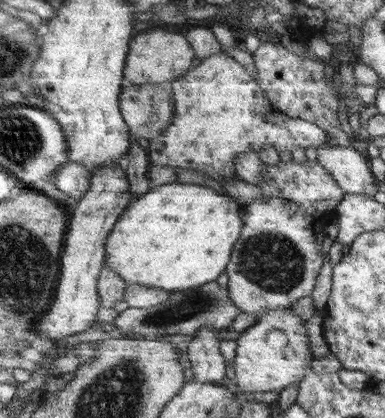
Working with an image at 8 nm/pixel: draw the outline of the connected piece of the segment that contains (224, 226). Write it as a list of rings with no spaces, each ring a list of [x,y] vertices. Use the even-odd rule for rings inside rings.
[[[197,184],[189,185],[154,185],[149,193],[140,195],[137,201],[133,201],[131,207],[121,215],[120,220],[115,224],[113,231],[109,234],[106,241],[106,265],[108,265],[115,273],[118,273],[128,284],[138,283],[139,285],[148,285],[149,287],[158,287],[159,289],[166,289],[167,291],[179,291],[183,289],[195,289],[217,281],[231,263],[233,250],[235,244],[240,240],[242,236],[242,229],[244,228],[244,217],[243,217],[243,205],[239,205],[235,198],[231,198],[230,195],[225,193],[218,193],[212,188],[204,187]]]

